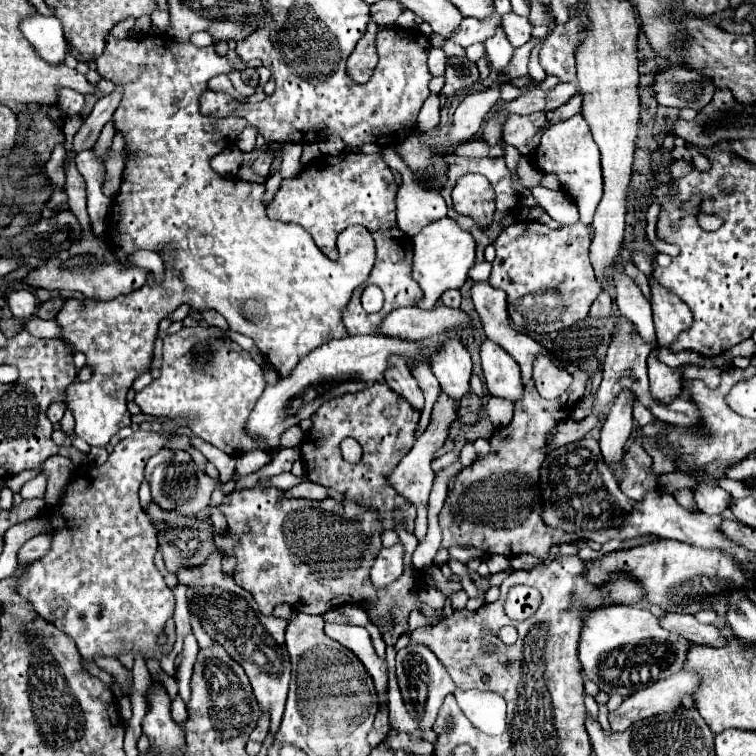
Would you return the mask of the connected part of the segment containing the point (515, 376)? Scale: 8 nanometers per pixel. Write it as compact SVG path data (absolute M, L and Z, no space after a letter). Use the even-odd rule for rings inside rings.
M492 341L482 343L480 355L482 355L482 369L488 393L492 397L508 399L510 403L520 401L524 385L520 379L518 363Z

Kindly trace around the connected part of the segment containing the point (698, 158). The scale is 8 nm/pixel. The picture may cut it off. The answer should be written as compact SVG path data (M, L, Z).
M688 144L687 148L693 158L693 164L694 166L700 170L700 171L707 171L710 168L710 162L706 157L703 157L700 152L696 149L696 147L689 146Z

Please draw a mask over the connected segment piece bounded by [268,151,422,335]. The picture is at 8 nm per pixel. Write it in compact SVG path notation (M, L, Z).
M342 151L340 155L322 155L304 165L296 177L284 179L278 193L274 195L274 201L268 205L270 219L302 225L312 235L316 247L330 261L338 259L336 237L342 229L360 223L372 233L376 241L376 263L366 285L378 285L382 289L384 307L380 309L380 313L368 315L360 305L364 287L358 287L342 313L348 335L378 333L382 319L390 311L398 307L412 307L422 299L422 289L412 279L412 241L404 239L408 235L402 233L396 225L396 191L398 185L394 181L394 175L378 153L364 155Z

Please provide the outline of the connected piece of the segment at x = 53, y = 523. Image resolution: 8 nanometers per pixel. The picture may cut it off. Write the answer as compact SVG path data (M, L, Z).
M136 431L132 433L130 437L122 439L114 451L110 453L108 461L104 465L100 465L100 475L96 473L96 477L92 477L92 471L84 471L84 473L74 473L74 477L66 483L62 495L60 495L60 501L56 507L50 507L50 509L44 509L44 513L40 515L40 519L44 521L44 531L50 539L52 539L52 545L50 549L46 551L46 555L42 555L38 561L30 563L24 567L22 575L18 577L16 581L16 593L20 593L24 599L28 599L34 609L40 613L40 617L44 617L46 621L50 621L52 625L56 625L60 631L64 631L66 635L70 635L78 647L78 653L84 657L84 661L94 661L96 657L114 657L114 659L120 659L124 655L142 655L146 661L148 659L156 659L160 661L164 655L166 655L166 645L168 645L168 635L164 631L166 627L166 621L174 615L174 593L168 589L168 585L164 583L164 577L160 575L160 571L156 569L154 565L154 555L156 555L156 549L158 549L158 541L156 541L156 531L150 523L150 519L146 517L146 513L142 511L140 507L140 499L138 499L138 487L144 479L144 465L146 461L164 447L166 443L166 437L162 437L160 433L156 431Z

